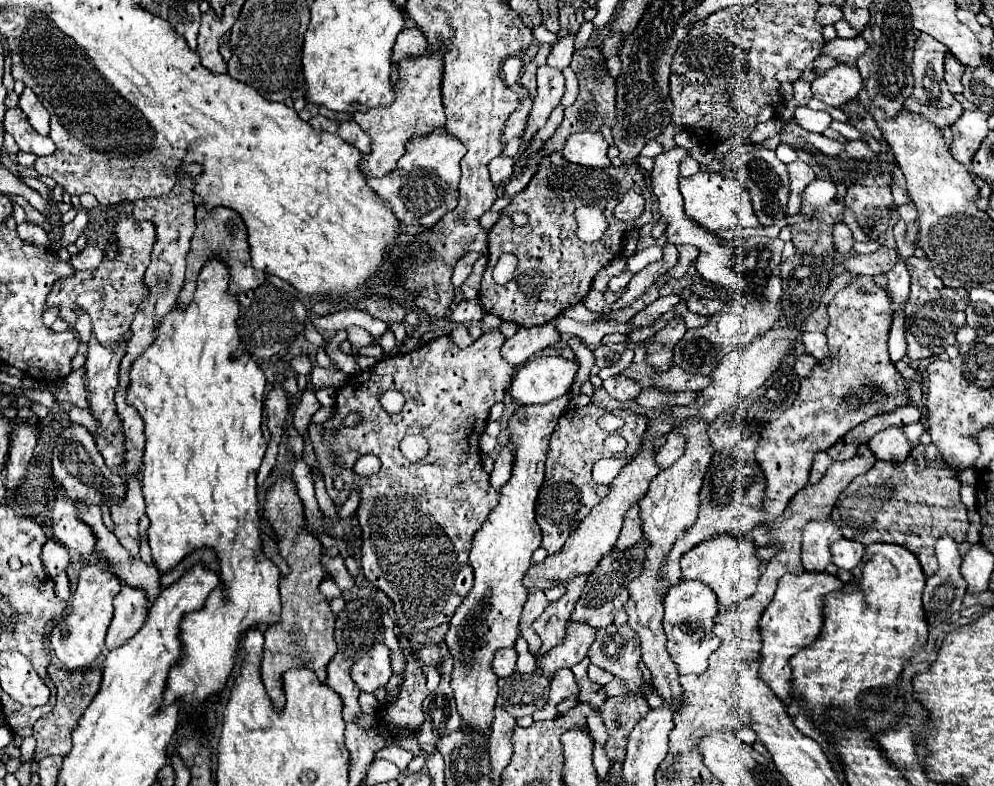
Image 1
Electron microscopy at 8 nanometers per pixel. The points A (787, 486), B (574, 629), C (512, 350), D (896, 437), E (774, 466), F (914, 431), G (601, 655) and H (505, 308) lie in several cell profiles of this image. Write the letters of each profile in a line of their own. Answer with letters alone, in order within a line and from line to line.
A E
B
C
D
F
G
H

